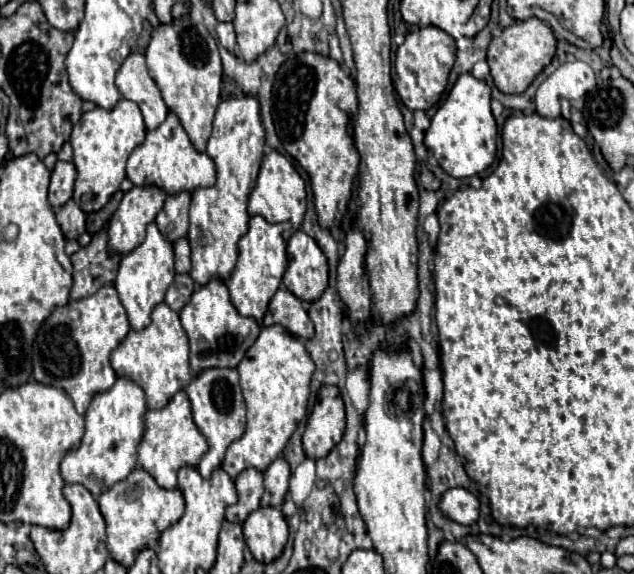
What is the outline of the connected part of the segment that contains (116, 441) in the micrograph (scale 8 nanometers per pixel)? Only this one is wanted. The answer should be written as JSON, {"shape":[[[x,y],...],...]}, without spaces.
{"shape":[[[120,377],[110,391],[94,395],[86,411],[86,433],[82,445],[62,459],[60,471],[66,483],[84,485],[94,497],[108,491],[114,483],[126,479],[138,461],[138,445],[144,435],[144,413],[146,413],[144,391],[126,377]]]}

